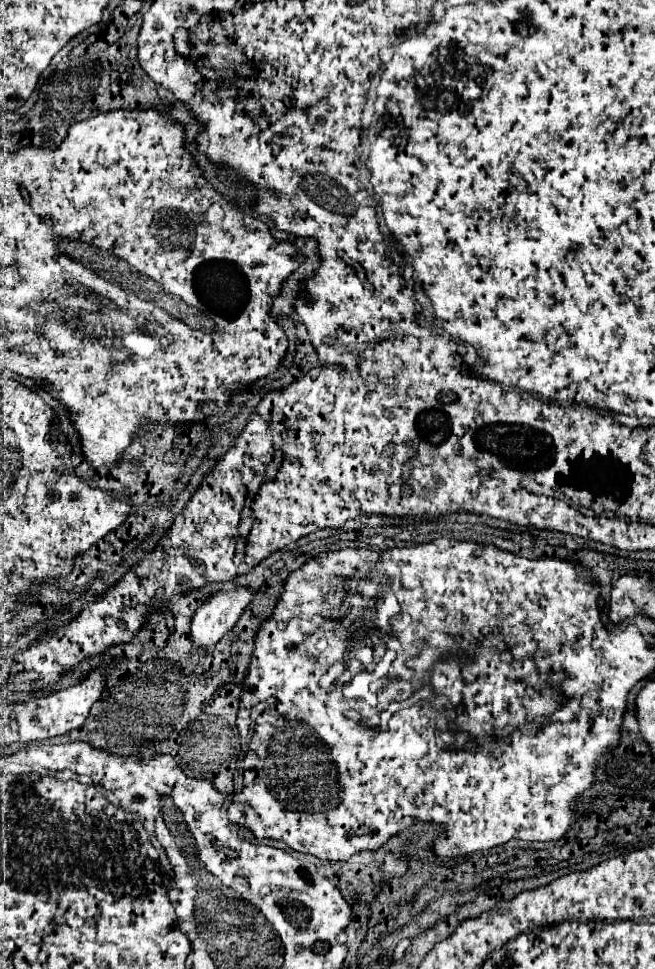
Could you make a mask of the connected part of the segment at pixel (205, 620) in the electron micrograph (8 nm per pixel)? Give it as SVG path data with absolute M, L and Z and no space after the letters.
M237 587L235 591L221 591L209 597L191 621L191 641L195 647L213 649L225 633L229 633L245 607L253 601L253 591Z

